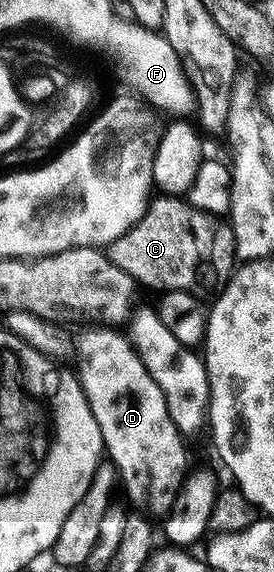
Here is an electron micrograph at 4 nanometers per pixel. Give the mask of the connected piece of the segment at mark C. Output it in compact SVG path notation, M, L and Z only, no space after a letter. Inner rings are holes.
M163 194L149 199L148 208L138 223L130 230L126 230L126 234L122 234L114 243L107 245L106 251L110 262L114 262L118 270L126 270L137 281L145 280L148 284L157 284L165 293L172 291L193 294L219 293L220 289L228 285L238 264L234 234L231 223L227 219L198 210L193 204L189 204L187 199L180 196Z

